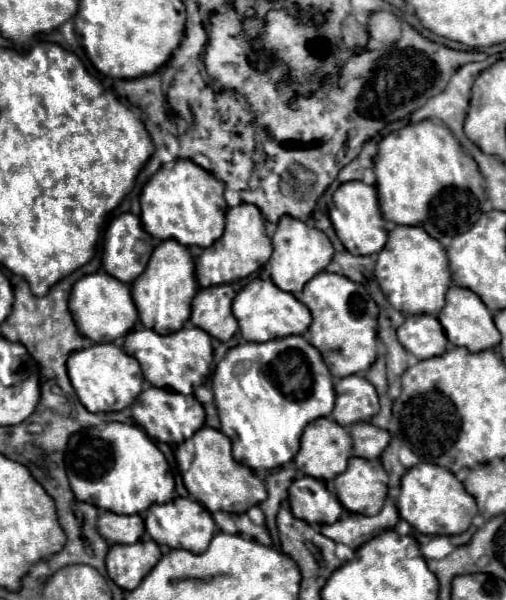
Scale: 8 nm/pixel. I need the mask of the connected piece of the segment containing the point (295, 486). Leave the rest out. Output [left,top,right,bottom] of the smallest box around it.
[289,477,343,525]

